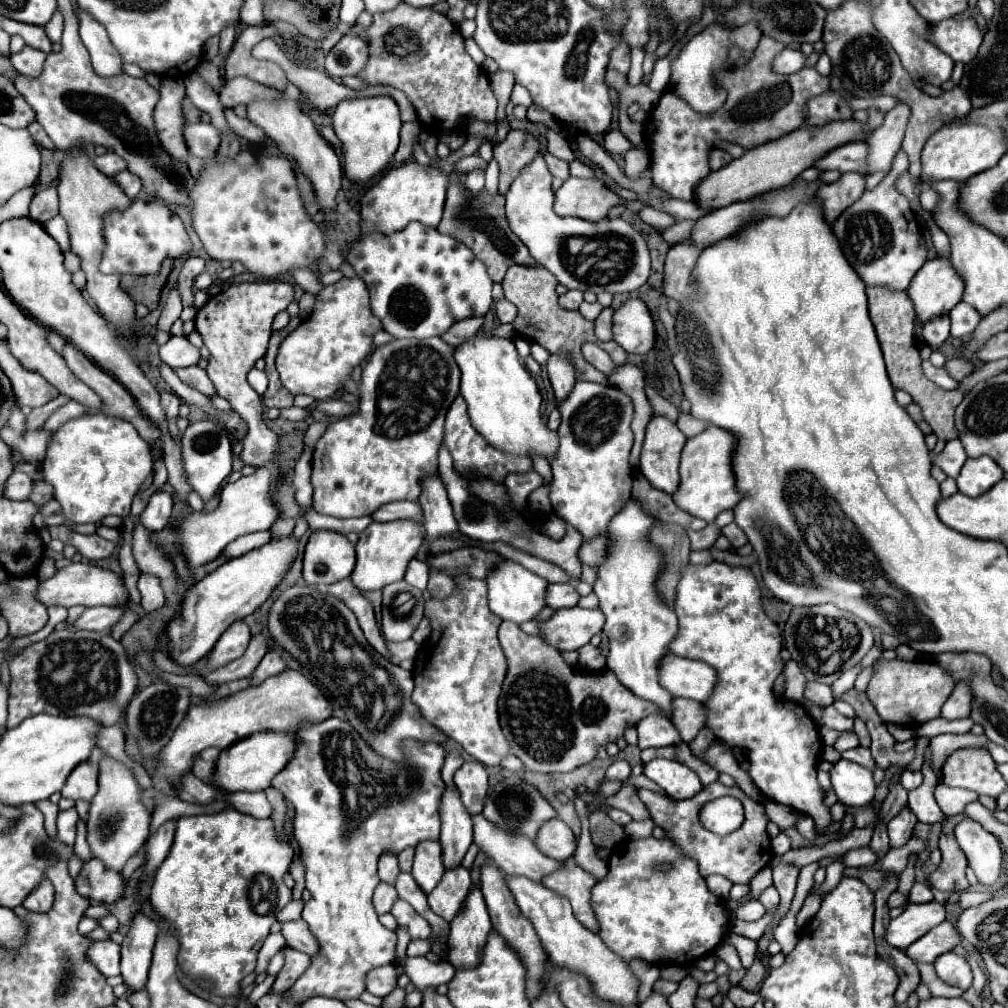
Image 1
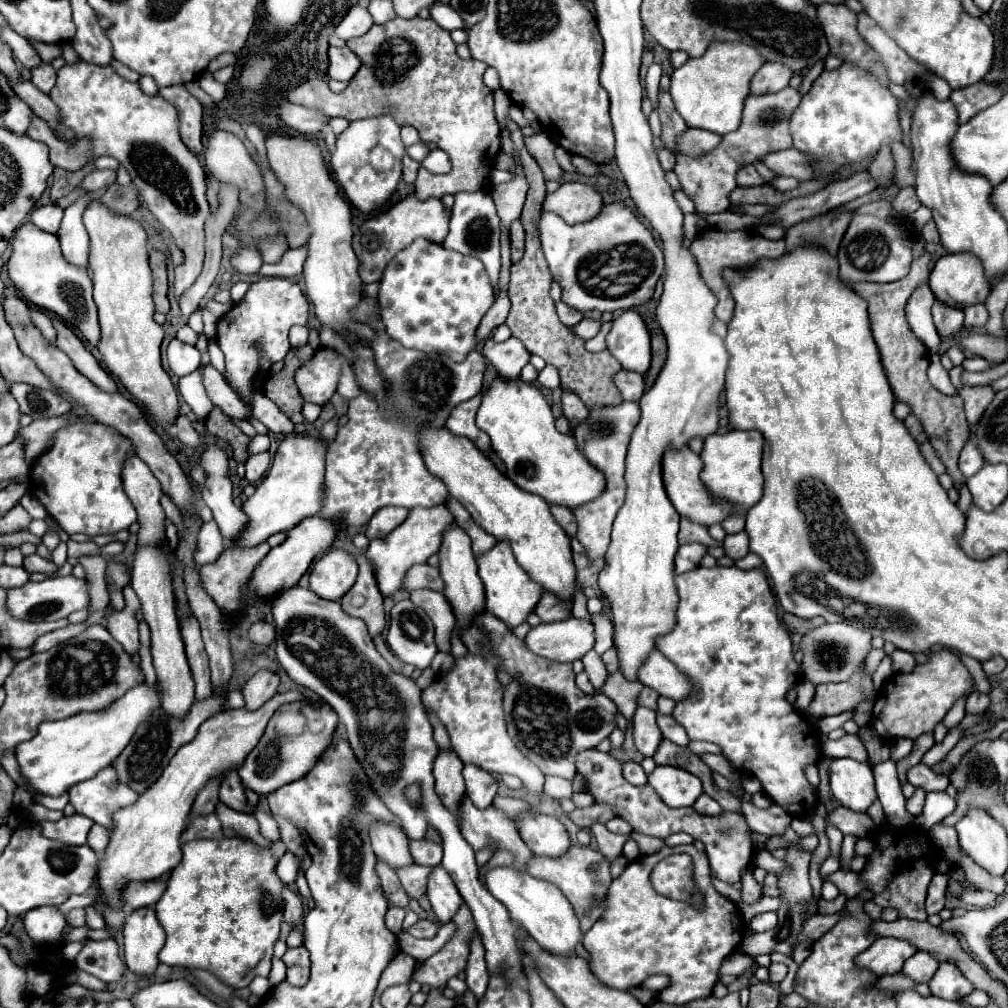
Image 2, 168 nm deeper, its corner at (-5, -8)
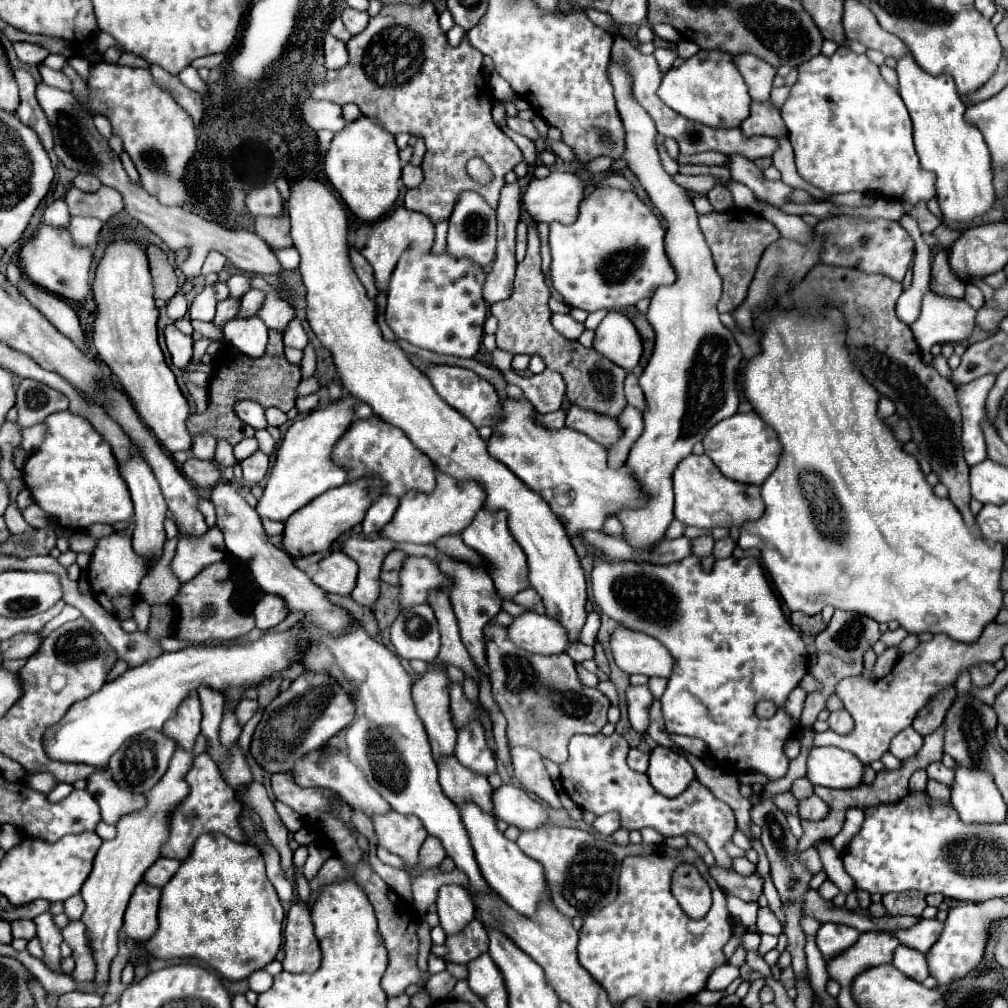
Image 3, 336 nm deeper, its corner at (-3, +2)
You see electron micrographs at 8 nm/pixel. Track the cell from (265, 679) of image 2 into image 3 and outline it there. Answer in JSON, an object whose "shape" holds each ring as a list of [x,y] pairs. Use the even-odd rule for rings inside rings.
{"shape":[[[242,699],[236,705],[236,719],[238,719],[240,727],[244,727],[254,717],[256,709],[258,709],[258,701],[254,701],[254,699]]]}

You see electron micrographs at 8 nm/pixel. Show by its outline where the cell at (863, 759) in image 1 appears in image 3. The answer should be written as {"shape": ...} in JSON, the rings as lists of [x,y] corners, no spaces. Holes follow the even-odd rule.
{"shape":[[[840,709],[840,711],[830,713],[828,725],[830,725],[832,731],[844,735],[844,733],[850,733],[850,729],[854,727],[854,721],[852,721],[852,717],[850,717],[850,713],[846,709]]]}

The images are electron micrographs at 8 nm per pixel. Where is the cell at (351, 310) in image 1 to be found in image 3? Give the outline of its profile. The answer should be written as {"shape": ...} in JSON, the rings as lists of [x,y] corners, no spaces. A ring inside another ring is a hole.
{"shape":[[[314,375],[314,377],[312,377],[312,379],[308,379],[308,381],[302,381],[302,383],[298,385],[296,395],[298,395],[298,397],[302,397],[302,395],[316,393],[316,391],[318,391],[318,375]]]}

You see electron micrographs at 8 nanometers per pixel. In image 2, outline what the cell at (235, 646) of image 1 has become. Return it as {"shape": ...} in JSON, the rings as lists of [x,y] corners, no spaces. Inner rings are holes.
{"shape":[[[260,621],[250,627],[248,635],[250,635],[250,641],[256,645],[270,645],[274,641],[274,627],[270,623]]]}

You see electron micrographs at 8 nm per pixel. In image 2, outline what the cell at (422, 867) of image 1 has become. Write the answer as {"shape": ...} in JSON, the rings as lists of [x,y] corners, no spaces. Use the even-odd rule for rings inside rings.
{"shape":[[[442,865],[432,867],[432,871],[428,875],[426,895],[430,899],[432,911],[440,919],[440,923],[448,923],[450,917],[456,913],[456,909],[462,903],[462,897],[458,893],[452,877],[448,877],[448,873],[444,873]]]}

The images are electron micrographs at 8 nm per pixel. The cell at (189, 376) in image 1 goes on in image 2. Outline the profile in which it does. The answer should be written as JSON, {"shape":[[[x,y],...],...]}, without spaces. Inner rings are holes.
{"shape":[[[212,365],[202,369],[202,383],[214,407],[220,407],[224,415],[232,419],[246,419],[252,415],[250,409],[240,401],[240,397],[232,389],[228,389],[228,383],[224,381],[222,373],[218,373]]]}

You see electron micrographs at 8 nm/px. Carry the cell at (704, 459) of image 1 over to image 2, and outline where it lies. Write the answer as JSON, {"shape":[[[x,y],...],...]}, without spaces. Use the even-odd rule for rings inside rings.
{"shape":[[[728,431],[722,435],[714,433],[704,439],[704,447],[700,453],[704,469],[700,473],[700,481],[704,481],[704,487],[708,489],[708,493],[712,493],[714,499],[726,499],[732,505],[732,515],[744,515],[762,497],[762,443],[764,439],[756,431]]]}

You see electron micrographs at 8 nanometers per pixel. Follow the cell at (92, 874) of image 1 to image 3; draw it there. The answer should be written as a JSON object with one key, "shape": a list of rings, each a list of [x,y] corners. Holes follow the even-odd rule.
{"shape":[[[160,857],[160,859],[146,871],[144,881],[150,883],[150,885],[154,885],[154,887],[164,887],[164,885],[170,881],[170,877],[180,869],[180,865],[182,865],[182,861],[174,861],[174,859],[164,859],[164,857]]]}

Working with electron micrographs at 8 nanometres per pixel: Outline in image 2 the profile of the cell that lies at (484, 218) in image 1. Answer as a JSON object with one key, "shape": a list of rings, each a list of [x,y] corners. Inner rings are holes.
{"shape":[[[514,221],[510,225],[510,255],[512,255],[512,263],[518,263],[522,259],[524,247],[526,247],[524,227],[522,227],[520,221]]]}

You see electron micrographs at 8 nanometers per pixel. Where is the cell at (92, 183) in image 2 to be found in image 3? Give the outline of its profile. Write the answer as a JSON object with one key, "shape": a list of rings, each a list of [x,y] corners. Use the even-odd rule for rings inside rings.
{"shape":[[[80,173],[76,179],[74,179],[74,185],[82,191],[98,191],[98,187],[102,187],[102,183],[98,183],[98,179],[90,173]]]}

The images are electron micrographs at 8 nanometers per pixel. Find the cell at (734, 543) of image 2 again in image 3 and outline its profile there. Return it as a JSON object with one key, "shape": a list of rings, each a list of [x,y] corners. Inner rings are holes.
{"shape":[[[730,537],[720,539],[720,541],[716,541],[716,543],[714,543],[712,557],[716,557],[716,559],[726,559],[726,557],[730,557],[730,555],[732,555],[734,547],[736,547],[736,543],[734,543]]]}

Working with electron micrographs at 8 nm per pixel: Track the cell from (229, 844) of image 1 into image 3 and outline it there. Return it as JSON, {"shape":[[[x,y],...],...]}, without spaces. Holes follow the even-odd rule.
{"shape":[[[222,833],[200,835],[188,859],[162,889],[158,931],[152,935],[152,939],[144,943],[144,949],[150,957],[164,961],[180,957],[200,959],[224,979],[242,981],[250,973],[262,969],[266,963],[276,959],[276,953],[282,945],[282,921],[284,909],[272,883],[266,879],[260,851],[256,851],[248,843],[236,843]]]}

